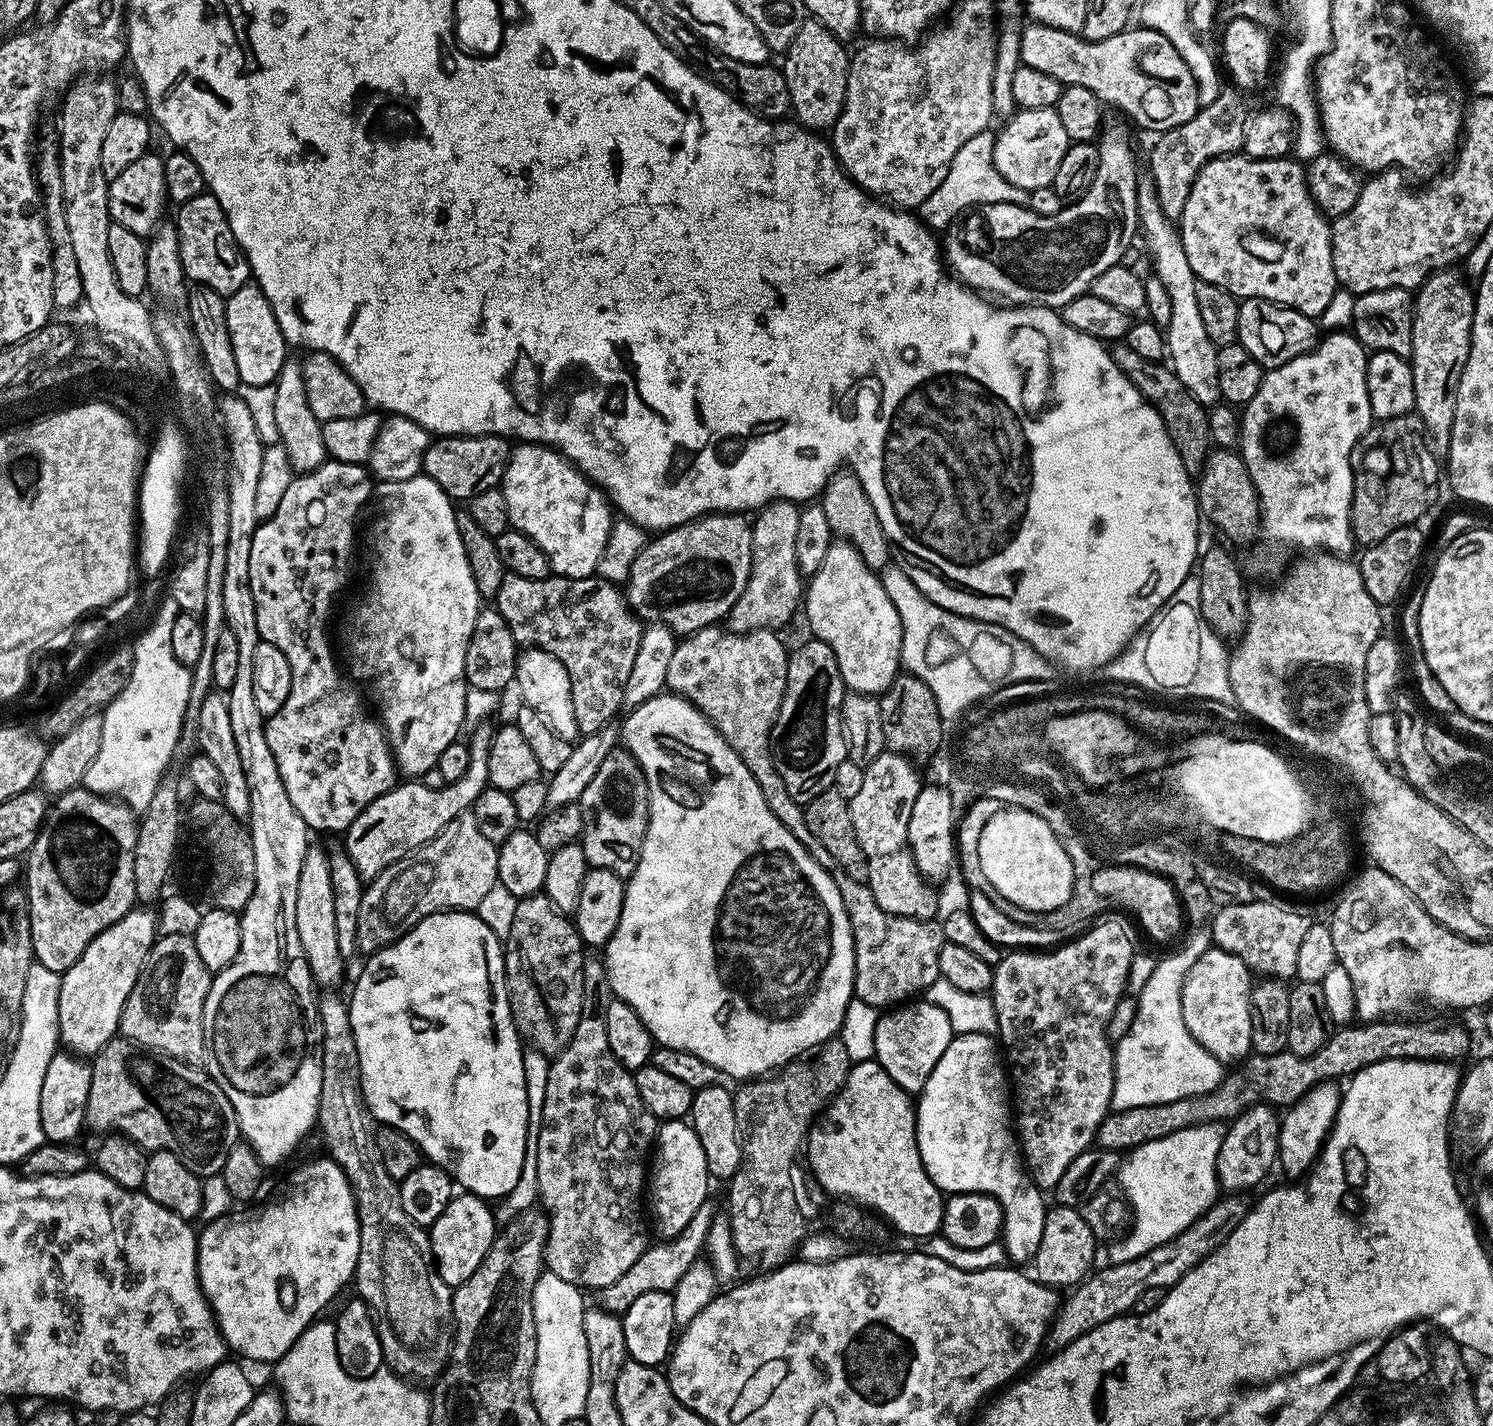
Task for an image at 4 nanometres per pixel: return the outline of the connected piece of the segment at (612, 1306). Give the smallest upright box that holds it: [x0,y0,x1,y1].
[599,1199,718,1314]

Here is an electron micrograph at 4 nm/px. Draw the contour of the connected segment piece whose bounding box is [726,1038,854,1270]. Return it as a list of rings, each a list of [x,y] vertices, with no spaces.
[[[838,1038],[828,1040],[815,1049],[812,1061],[791,1060],[775,1074],[744,1082],[735,1089],[732,1101],[736,1125],[740,1131],[740,1165],[732,1179],[727,1181],[728,1225],[732,1228],[732,1241],[737,1257],[750,1263],[756,1270],[771,1270],[793,1259],[798,1245],[813,1231],[816,1220],[816,1200],[812,1197],[813,1185],[806,1171],[806,1141],[813,1120],[835,1098],[846,1082],[853,1061],[846,1054],[846,1046]]]

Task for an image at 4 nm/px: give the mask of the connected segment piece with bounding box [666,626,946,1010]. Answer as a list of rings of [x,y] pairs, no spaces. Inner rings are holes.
[[[713,626],[710,628],[703,628],[694,634],[683,637],[683,639],[677,643],[674,655],[672,655],[670,661],[670,666],[666,673],[666,682],[668,683],[667,691],[677,696],[681,696],[683,700],[691,702],[691,704],[714,725],[721,738],[732,747],[734,754],[738,754],[738,758],[742,758],[742,766],[746,766],[746,770],[750,770],[754,782],[758,782],[758,790],[762,790],[762,798],[766,798],[766,806],[770,806],[770,814],[774,814],[774,818],[778,818],[778,822],[782,822],[782,826],[786,826],[786,830],[790,830],[790,834],[794,834],[794,838],[798,838],[798,842],[802,847],[816,859],[818,866],[825,868],[830,874],[830,878],[834,878],[834,886],[838,886],[838,894],[842,894],[842,906],[846,906],[846,914],[850,918],[852,937],[854,938],[854,986],[852,987],[852,990],[855,999],[866,1002],[874,1009],[888,1010],[897,1002],[904,1002],[909,998],[915,997],[915,992],[920,992],[920,994],[927,993],[928,987],[936,980],[941,979],[941,974],[938,970],[938,954],[942,950],[944,943],[946,943],[944,938],[944,925],[939,919],[911,920],[910,918],[886,914],[886,910],[882,910],[882,906],[878,906],[878,902],[874,902],[874,894],[870,891],[868,885],[857,882],[854,878],[850,878],[850,874],[846,874],[846,870],[842,870],[842,866],[838,866],[834,854],[830,854],[826,850],[826,846],[822,846],[822,842],[818,842],[818,838],[814,838],[813,832],[810,831],[810,826],[806,826],[803,807],[798,802],[794,802],[794,798],[790,798],[789,792],[786,791],[786,782],[782,782],[782,774],[778,774],[778,766],[774,766],[774,758],[772,757],[772,728],[776,724],[776,715],[782,706],[782,698],[784,697],[784,691],[786,690],[786,682],[788,681],[788,658],[790,655],[789,649],[787,647],[784,649],[783,642],[776,636],[779,635],[771,628],[759,628],[753,632],[733,632],[724,626]]]

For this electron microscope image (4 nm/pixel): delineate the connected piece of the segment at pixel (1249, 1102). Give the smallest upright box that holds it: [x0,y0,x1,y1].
[1095,1018,1472,1154]

